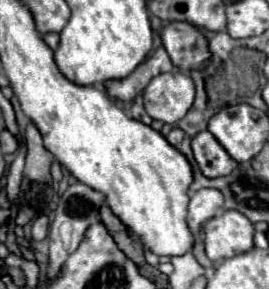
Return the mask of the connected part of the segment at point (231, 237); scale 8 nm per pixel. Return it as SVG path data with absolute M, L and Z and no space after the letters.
M223 211L205 223L205 251L211 261L231 259L253 249L253 223L239 211Z

